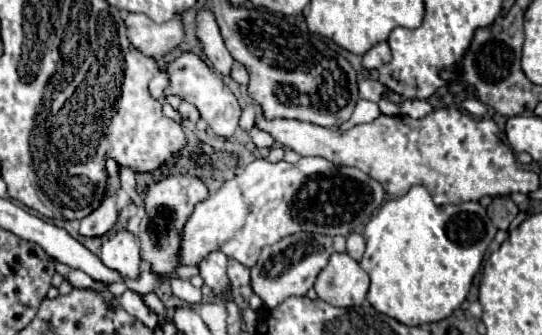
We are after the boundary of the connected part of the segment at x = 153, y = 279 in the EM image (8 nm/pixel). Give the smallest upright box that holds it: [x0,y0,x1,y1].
[111,262,167,296]

